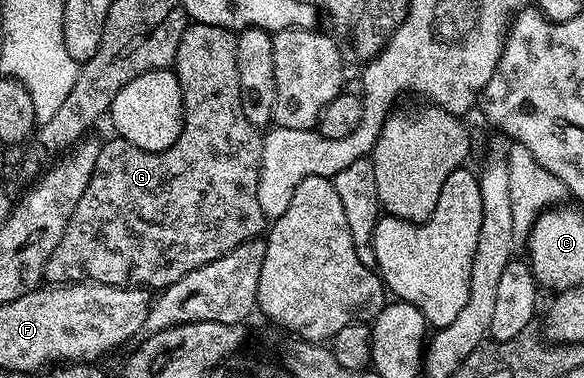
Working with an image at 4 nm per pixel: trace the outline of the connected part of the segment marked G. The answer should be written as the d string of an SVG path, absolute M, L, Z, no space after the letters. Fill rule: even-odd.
M191 21L186 27L184 36L180 36L180 48L176 48L176 56L172 63L174 75L178 78L180 84L180 92L182 93L182 131L176 140L176 144L172 144L166 150L160 152L148 152L144 148L136 148L136 144L128 144L128 140L117 136L111 137L111 142L103 141L100 145L100 156L96 156L96 168L92 172L92 180L88 180L88 188L84 188L84 196L80 196L80 204L76 204L76 212L72 212L72 216L68 220L68 228L64 228L64 236L60 236L60 244L56 244L56 252L52 252L52 256L46 265L45 281L50 284L73 284L79 281L80 275L83 279L99 282L100 284L108 284L109 286L124 286L131 281L130 273L134 270L133 285L139 288L165 288L176 284L176 280L180 280L180 276L184 276L188 272L192 272L196 268L200 268L204 264L208 264L212 260L216 260L220 256L224 256L228 252L235 250L240 244L250 241L252 238L259 237L267 229L268 219L266 214L260 208L260 200L258 199L258 181L260 180L260 164L262 163L262 140L263 135L260 133L259 127L253 126L248 120L248 116L244 116L244 108L240 100L240 76L238 75L238 65L236 64L236 44L238 39L235 31L226 30L223 26L213 26L212 24L204 24L203 22Z

